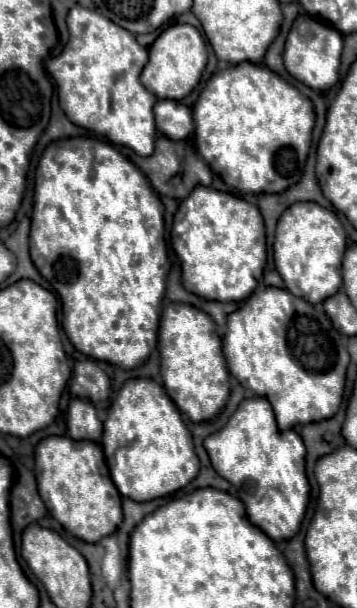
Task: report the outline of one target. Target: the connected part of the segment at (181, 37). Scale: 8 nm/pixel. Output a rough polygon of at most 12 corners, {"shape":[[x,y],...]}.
{"shape":[[190,24],[150,46],[140,80],[156,98],[182,100],[206,68]]}

